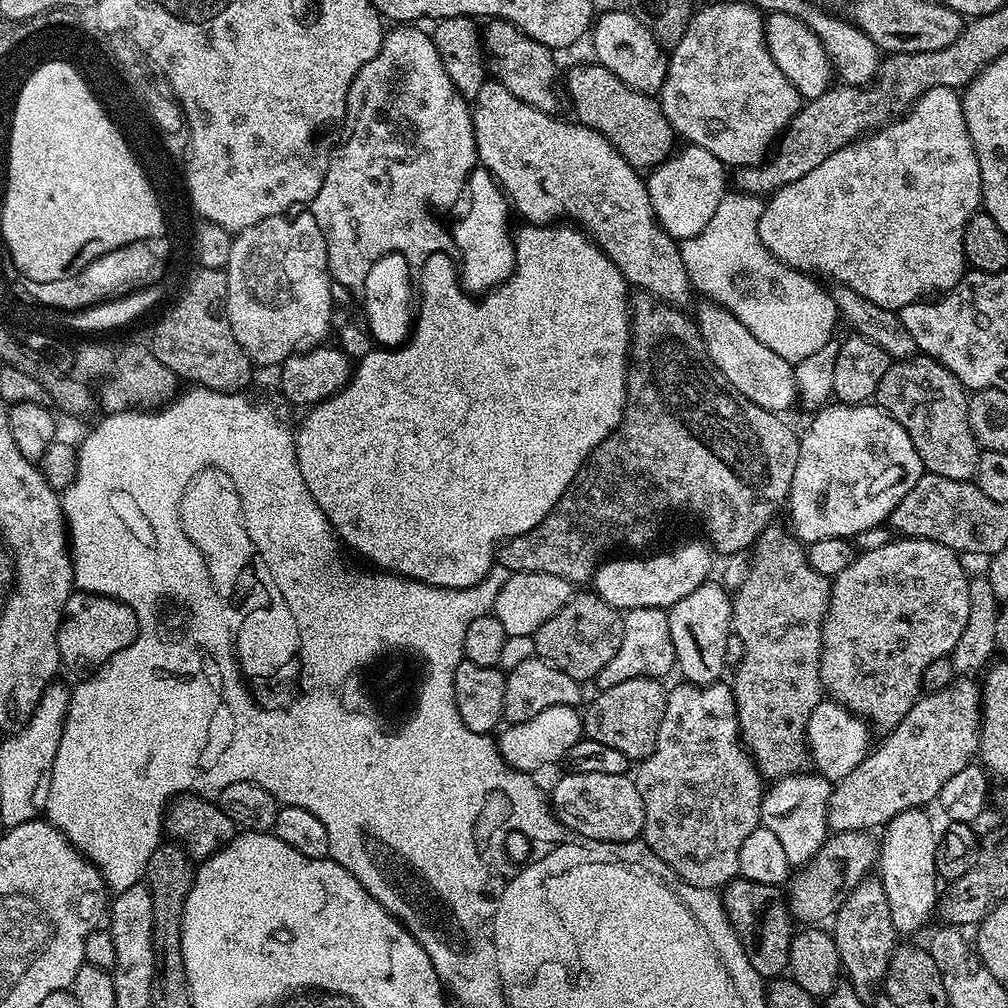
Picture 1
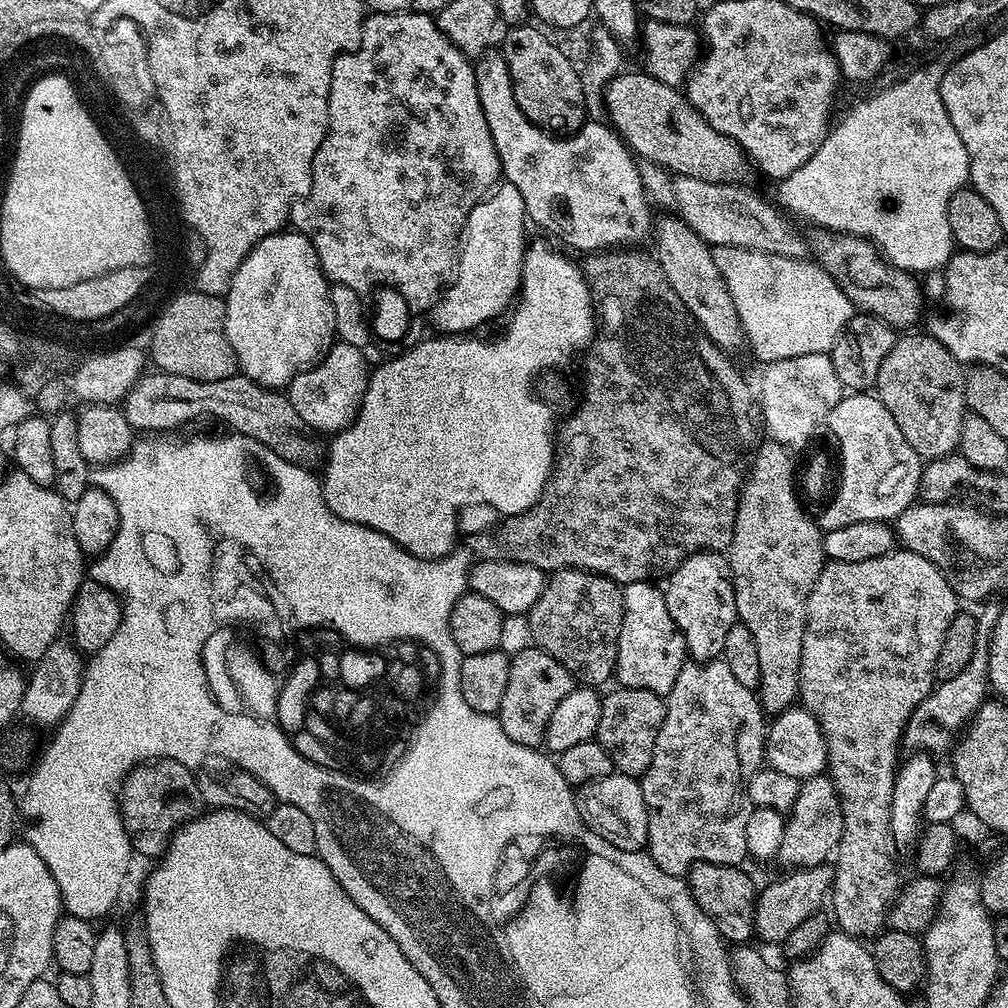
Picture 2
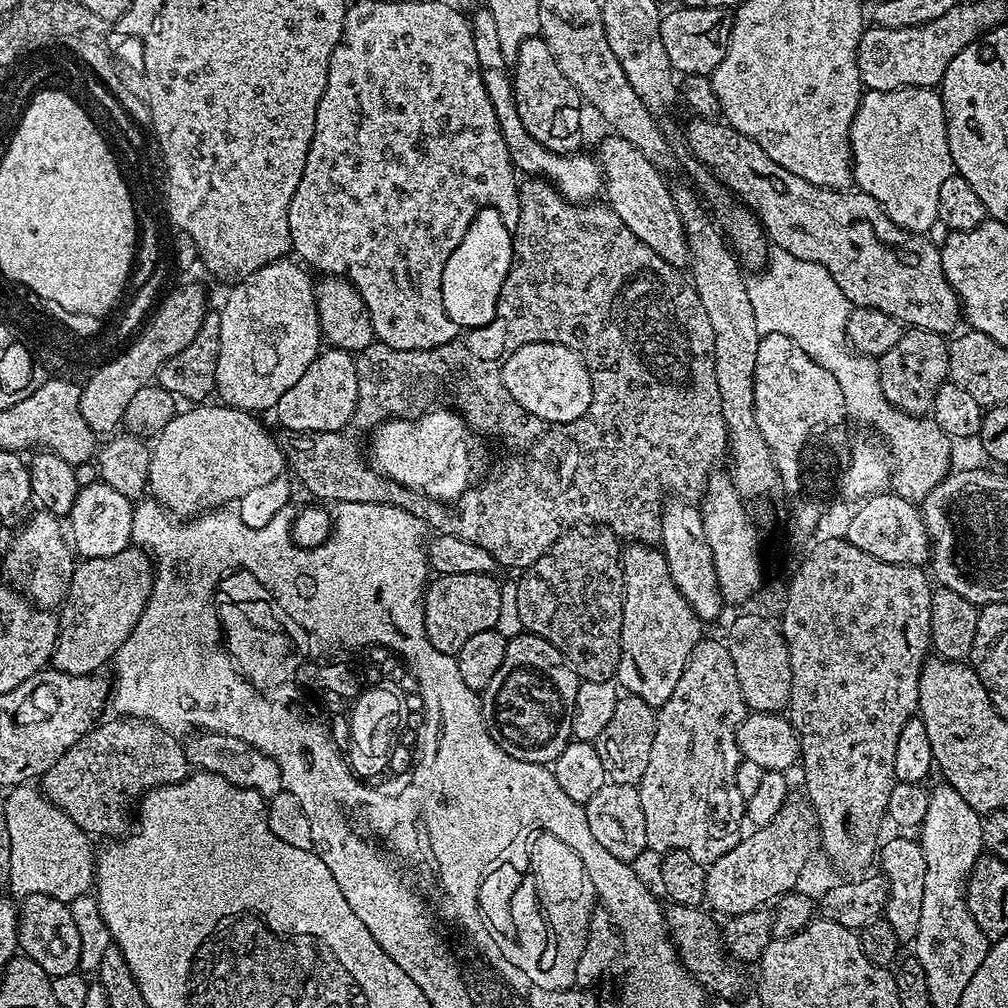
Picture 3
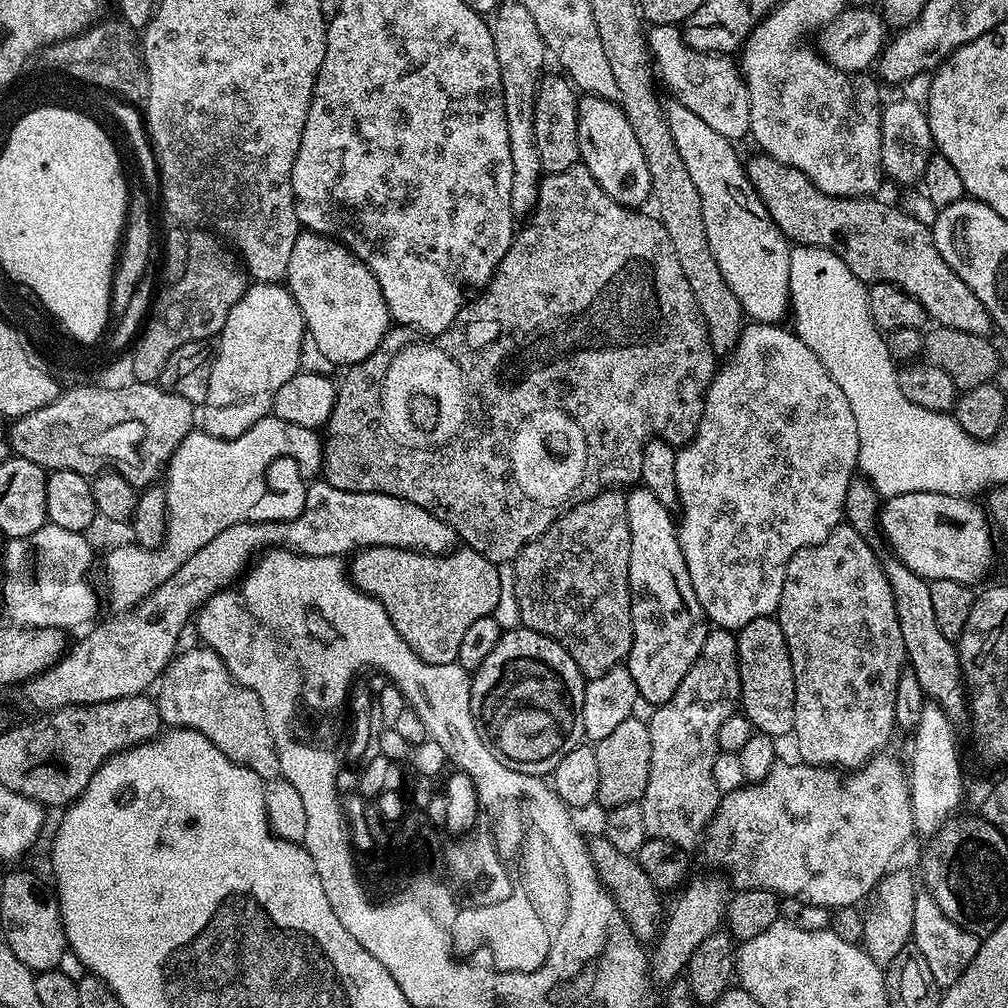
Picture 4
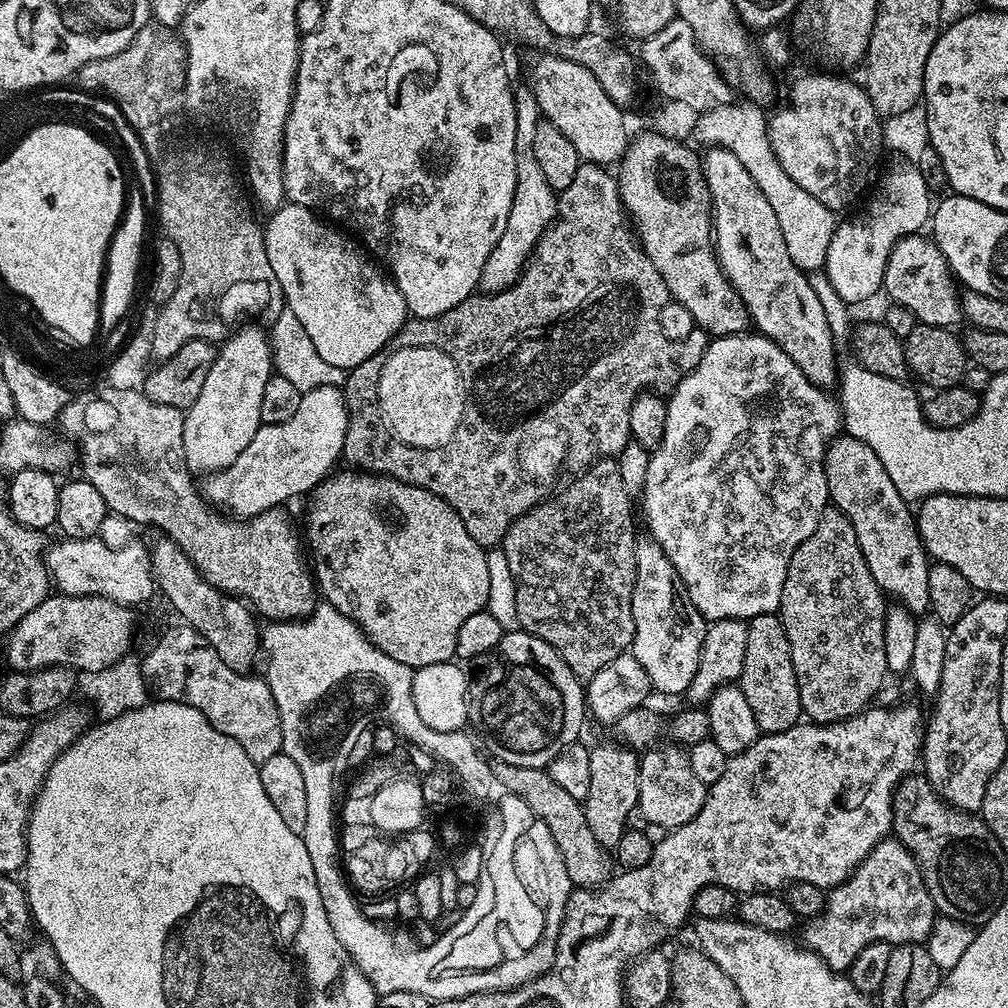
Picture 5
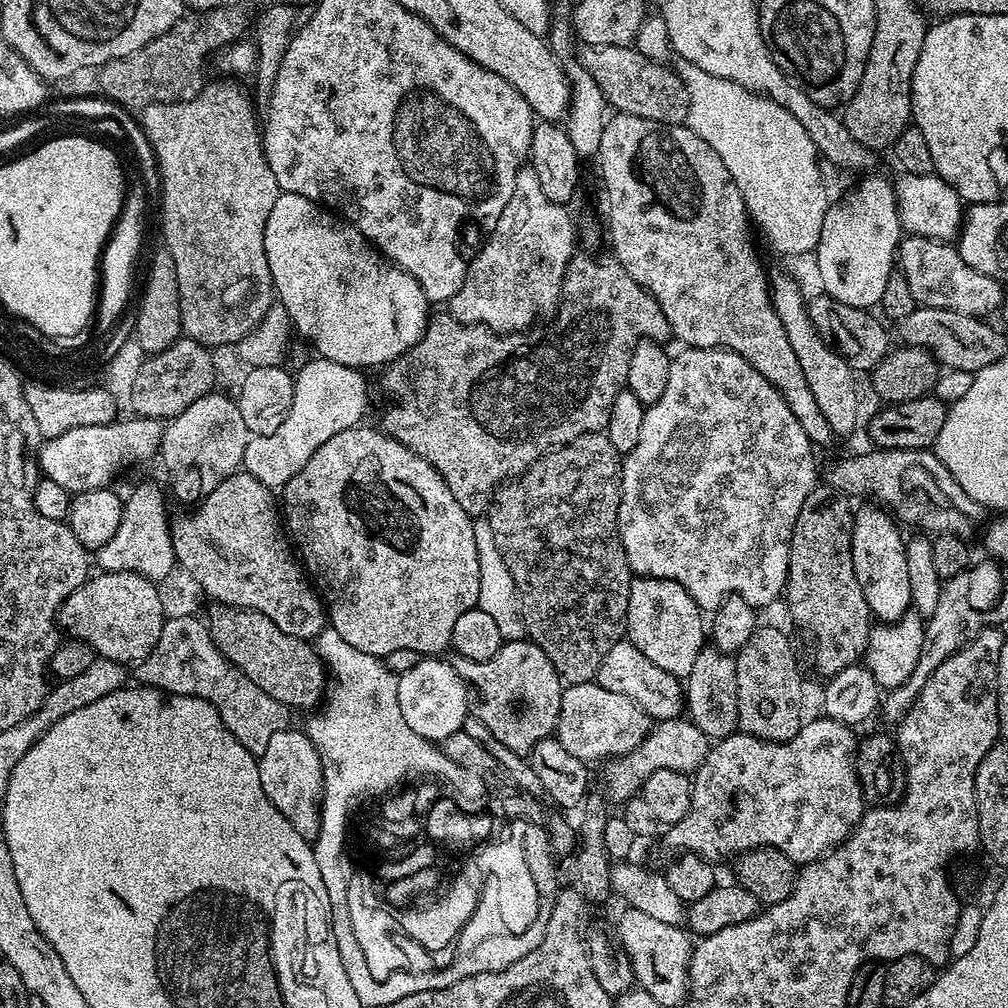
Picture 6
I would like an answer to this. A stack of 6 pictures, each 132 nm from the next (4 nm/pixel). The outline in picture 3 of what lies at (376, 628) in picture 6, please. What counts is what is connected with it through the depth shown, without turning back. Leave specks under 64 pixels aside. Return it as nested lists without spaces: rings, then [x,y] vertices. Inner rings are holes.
[[[446,574],[437,575],[429,583],[424,590],[424,621],[434,650],[455,654],[474,634],[499,625],[502,594],[501,581],[496,578],[492,574]]]

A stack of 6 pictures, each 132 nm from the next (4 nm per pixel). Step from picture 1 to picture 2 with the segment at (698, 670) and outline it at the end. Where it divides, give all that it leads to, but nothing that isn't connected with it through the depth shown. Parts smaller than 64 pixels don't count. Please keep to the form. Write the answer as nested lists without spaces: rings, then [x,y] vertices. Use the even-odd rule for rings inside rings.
[[[707,550],[690,554],[668,573],[666,583],[662,588],[666,610],[682,634],[687,655],[696,662],[717,659],[726,646],[726,633],[738,622],[727,555]]]

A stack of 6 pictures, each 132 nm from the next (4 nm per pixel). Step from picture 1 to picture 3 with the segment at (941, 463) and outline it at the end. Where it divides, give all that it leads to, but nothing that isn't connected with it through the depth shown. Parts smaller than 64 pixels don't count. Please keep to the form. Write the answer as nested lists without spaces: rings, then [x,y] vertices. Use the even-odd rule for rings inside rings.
[[[914,327],[901,331],[898,342],[878,357],[880,385],[886,400],[906,414],[927,417],[938,390],[949,379],[948,345],[949,341],[937,332]]]

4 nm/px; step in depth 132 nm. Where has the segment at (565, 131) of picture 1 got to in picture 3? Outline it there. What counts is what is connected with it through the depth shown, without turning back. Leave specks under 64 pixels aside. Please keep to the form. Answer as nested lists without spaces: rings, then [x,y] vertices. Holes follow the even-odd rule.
[[[480,6],[471,13],[472,37],[474,38],[474,54],[478,54],[478,66],[482,74],[482,82],[486,86],[486,94],[490,94],[490,102],[494,106],[494,114],[498,118],[498,126],[502,130],[502,138],[506,138],[506,150],[510,150],[512,163],[521,173],[532,178],[543,178],[556,187],[556,191],[573,204],[583,204],[597,199],[604,186],[604,173],[600,171],[597,157],[584,156],[583,151],[574,152],[570,156],[554,154],[542,146],[542,142],[534,142],[530,134],[526,134],[526,126],[522,126],[522,118],[518,118],[518,106],[514,102],[512,89],[512,72],[510,61],[502,54],[502,46],[498,42],[498,29],[494,23],[494,14],[490,14],[487,6]]]

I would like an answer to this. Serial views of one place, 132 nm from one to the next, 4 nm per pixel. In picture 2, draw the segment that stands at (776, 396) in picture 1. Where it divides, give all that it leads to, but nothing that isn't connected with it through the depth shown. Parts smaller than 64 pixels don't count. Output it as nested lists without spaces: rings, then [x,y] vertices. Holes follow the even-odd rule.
[[[664,214],[660,221],[656,220],[654,224],[654,240],[656,236],[656,252],[654,259],[660,266],[660,272],[670,282],[674,294],[682,298],[682,306],[696,319],[696,325],[700,331],[710,338],[725,353],[732,354],[735,348],[744,348],[746,341],[744,339],[744,327],[738,318],[738,310],[734,310],[734,298],[730,298],[730,290],[726,290],[726,282],[718,270],[718,266],[712,257],[712,248],[690,226],[686,226],[684,221],[679,218],[673,218],[671,215]]]

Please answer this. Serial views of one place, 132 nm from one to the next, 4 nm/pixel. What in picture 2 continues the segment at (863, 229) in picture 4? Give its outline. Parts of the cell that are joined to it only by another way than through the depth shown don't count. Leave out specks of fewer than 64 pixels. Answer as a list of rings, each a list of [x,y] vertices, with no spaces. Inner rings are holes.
[[[643,70],[637,72],[621,71],[613,77],[604,90],[604,104],[607,119],[617,136],[623,140],[625,147],[633,157],[648,161],[665,168],[678,176],[702,178],[706,182],[734,184],[743,181],[743,176],[750,169],[750,161],[738,144],[718,130],[714,130],[702,114],[688,100],[680,88],[671,88],[658,82]],[[827,230],[813,233],[807,237],[811,259],[843,287],[861,313],[877,316],[894,330],[913,327],[911,324],[920,316],[920,284],[913,273],[889,264],[876,245],[862,236],[846,236]]]

